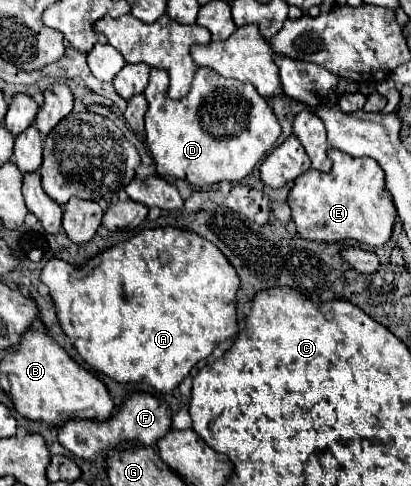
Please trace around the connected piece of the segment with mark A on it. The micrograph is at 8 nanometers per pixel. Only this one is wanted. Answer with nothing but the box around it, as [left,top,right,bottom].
[40,226,238,394]

